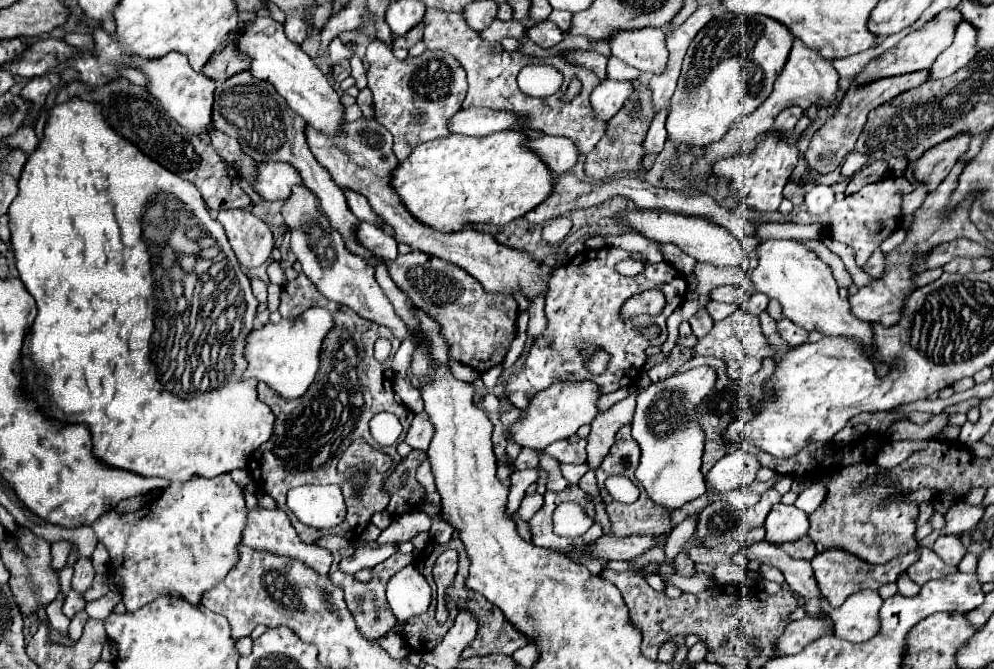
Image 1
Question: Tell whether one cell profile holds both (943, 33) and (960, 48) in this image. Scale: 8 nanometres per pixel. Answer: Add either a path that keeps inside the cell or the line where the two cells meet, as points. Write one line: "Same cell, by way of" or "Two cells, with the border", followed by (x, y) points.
Two cells, with the border (929, 70), (935, 59), (953, 42), (954, 30), (962, 20)

